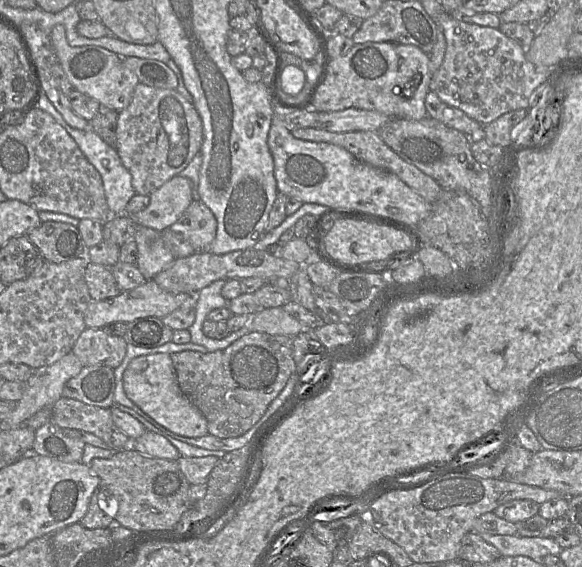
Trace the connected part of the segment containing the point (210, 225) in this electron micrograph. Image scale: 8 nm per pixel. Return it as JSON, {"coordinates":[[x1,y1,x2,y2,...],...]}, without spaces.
{"coordinates":[[193,200,169,229,180,234,195,248,196,252,205,252,209,251,215,239,217,220,201,200]]}

